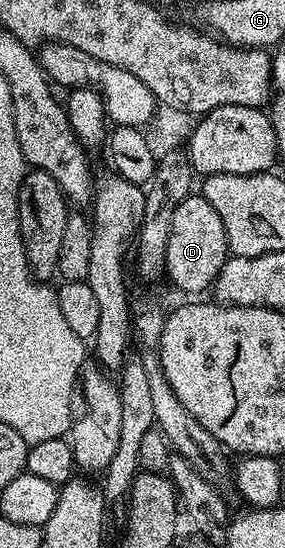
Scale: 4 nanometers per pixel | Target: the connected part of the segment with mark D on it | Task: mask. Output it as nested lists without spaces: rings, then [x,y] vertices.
[[[191,195],[176,207],[176,215],[172,215],[172,235],[168,235],[168,251],[166,252],[165,276],[182,293],[202,293],[213,286],[214,280],[220,275],[220,271],[226,266],[228,260],[228,246],[224,225],[212,203],[201,195]]]

